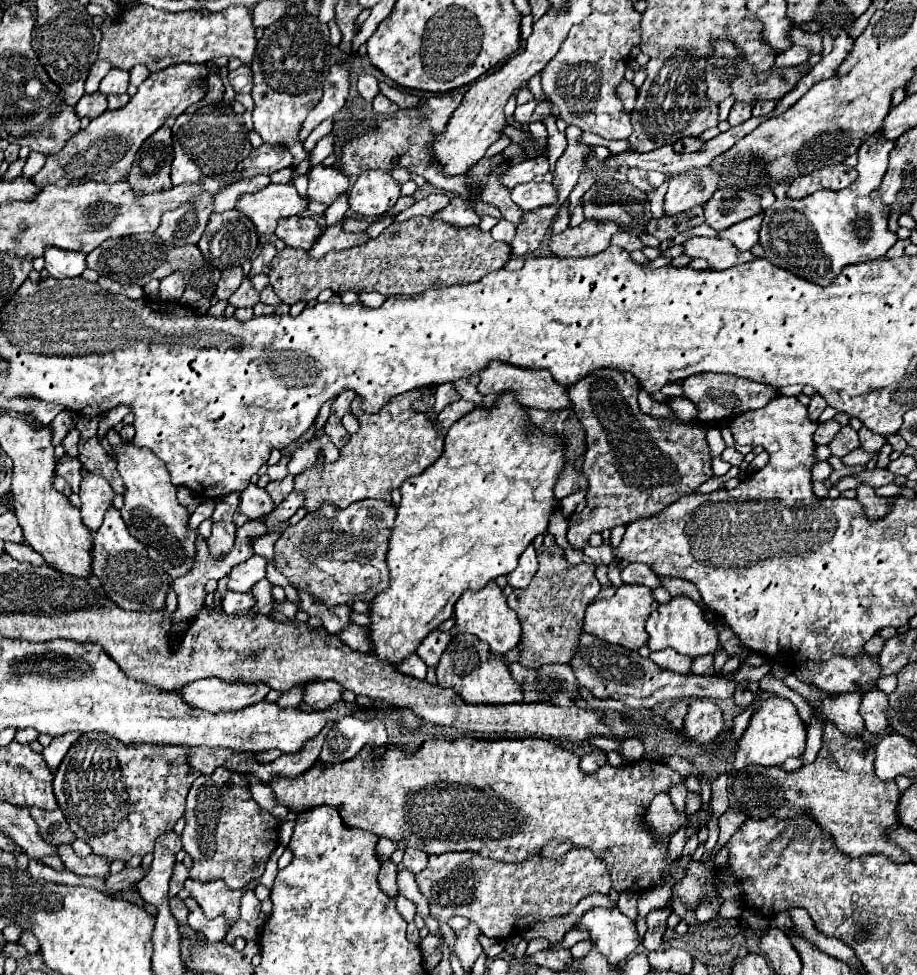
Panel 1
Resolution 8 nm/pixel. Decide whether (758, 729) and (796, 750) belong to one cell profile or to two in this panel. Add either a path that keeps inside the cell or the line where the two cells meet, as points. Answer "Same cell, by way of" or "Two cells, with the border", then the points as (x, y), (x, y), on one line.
Same cell, by way of (755, 732), (781, 738)

